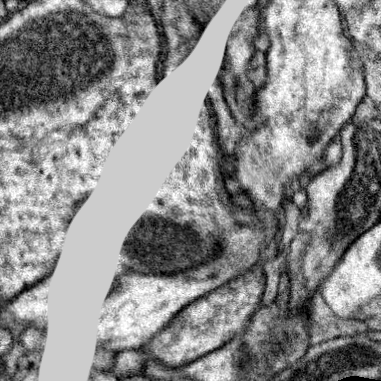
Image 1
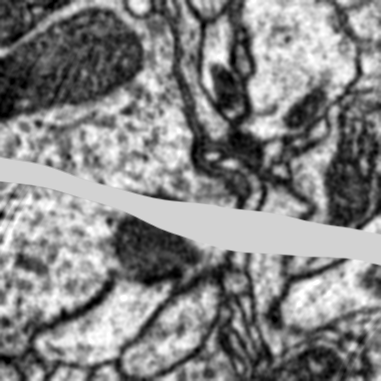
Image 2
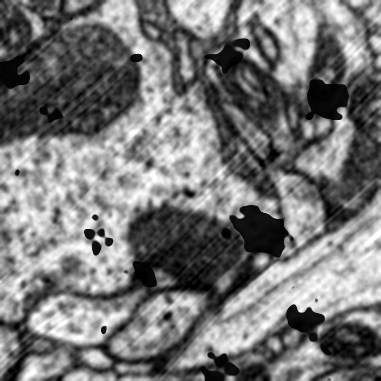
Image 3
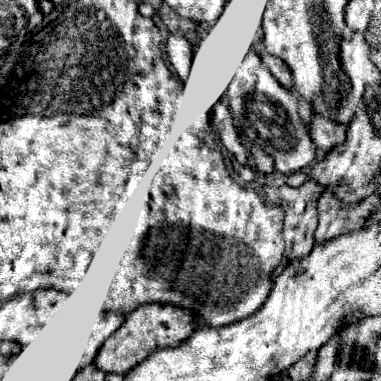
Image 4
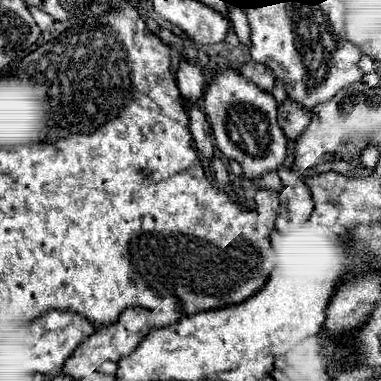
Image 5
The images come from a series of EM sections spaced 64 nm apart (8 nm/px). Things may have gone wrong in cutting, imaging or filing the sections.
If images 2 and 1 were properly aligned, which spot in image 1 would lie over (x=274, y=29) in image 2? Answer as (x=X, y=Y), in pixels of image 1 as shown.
(x=289, y=36)

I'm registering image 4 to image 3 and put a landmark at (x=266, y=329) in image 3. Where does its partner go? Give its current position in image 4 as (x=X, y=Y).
(x=274, y=358)

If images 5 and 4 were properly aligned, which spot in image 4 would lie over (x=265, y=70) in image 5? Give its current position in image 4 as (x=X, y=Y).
(x=285, y=62)

